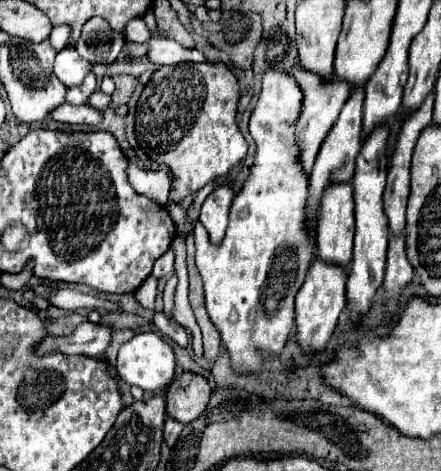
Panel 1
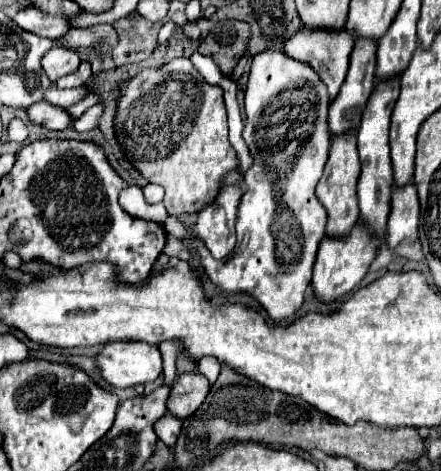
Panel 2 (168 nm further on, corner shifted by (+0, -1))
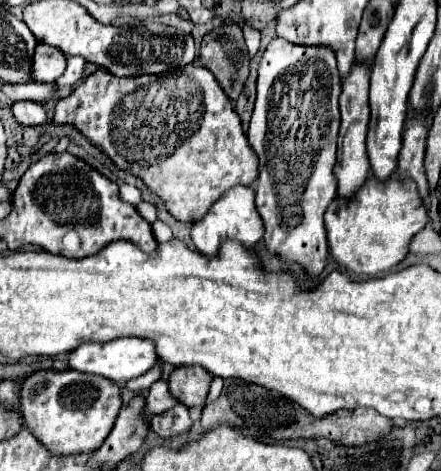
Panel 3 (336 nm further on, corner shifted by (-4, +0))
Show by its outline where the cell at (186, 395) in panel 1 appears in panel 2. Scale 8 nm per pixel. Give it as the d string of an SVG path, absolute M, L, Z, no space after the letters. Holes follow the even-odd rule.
M199 372L179 374L177 380L173 382L167 400L167 410L177 418L187 418L205 402L207 394L209 394L209 382L203 374Z

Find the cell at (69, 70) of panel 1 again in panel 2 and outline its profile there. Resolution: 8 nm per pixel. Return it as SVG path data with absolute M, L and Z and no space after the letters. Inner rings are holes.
M65 48L49 50L49 54L45 54L41 60L41 66L51 78L51 82L57 82L59 78L73 74L79 68L79 64L81 64L79 54L75 54L73 50L65 50Z

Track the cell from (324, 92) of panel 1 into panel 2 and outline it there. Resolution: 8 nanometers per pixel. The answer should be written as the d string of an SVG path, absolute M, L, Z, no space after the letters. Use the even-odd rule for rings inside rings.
M301 26L299 32L285 42L283 50L289 58L309 64L319 74L319 78L323 80L323 84L329 90L329 102L333 102L335 96L339 94L339 90L345 82L347 70L349 70L349 58L351 58L351 50L353 50L351 38L347 38L347 34L343 34L343 30L339 34L311 34L311 30L303 30L303 26Z

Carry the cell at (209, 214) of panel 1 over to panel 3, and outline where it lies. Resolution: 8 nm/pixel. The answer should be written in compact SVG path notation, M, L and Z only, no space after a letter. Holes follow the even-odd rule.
M237 185L233 189L229 189L209 211L207 215L193 223L193 229L191 229L191 239L195 243L195 247L201 251L201 253L207 253L207 255L215 255L219 251L219 245L227 239L237 239L241 241L245 247L253 247L261 241L265 233L265 227L263 227L263 219L261 215L257 213L257 207L255 207L255 191L253 187L245 187L245 185Z

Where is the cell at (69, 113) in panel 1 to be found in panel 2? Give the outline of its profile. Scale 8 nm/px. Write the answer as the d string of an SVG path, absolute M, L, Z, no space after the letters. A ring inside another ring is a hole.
M39 102L39 104L31 106L27 110L27 114L35 124L41 124L51 130L65 130L65 128L73 126L73 122L75 122L75 118L65 108L53 106L49 102Z

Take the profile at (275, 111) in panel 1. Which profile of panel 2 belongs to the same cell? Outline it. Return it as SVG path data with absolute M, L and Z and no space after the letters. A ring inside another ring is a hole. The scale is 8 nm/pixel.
M267 50L251 60L249 82L245 90L245 130L243 138L253 156L253 168L245 174L243 186L245 192L239 200L237 208L237 246L233 256L227 260L215 260L207 246L199 238L183 238L181 244L187 250L195 250L199 256L203 270L207 272L209 280L223 292L223 294L249 294L253 296L261 308L267 312L273 324L285 324L291 316L301 308L305 290L311 282L311 266L315 262L315 254L319 242L325 236L327 212L323 204L315 196L315 186L323 176L323 166L329 156L329 134L327 134L327 88L319 82L319 76L303 62L295 62L287 58L287 54L279 50Z

